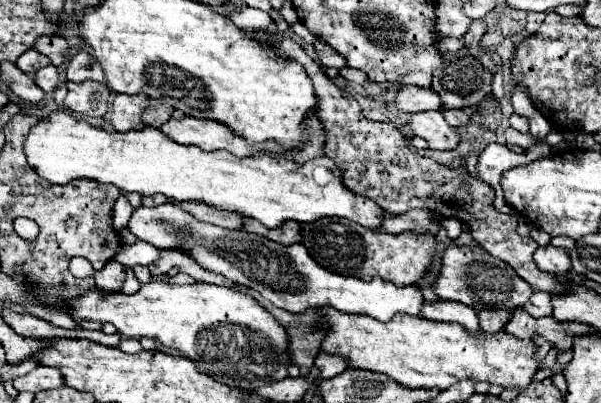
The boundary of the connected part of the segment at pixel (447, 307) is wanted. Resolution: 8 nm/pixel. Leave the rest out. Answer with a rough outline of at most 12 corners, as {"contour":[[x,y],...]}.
{"contour":[[425,301],[419,317],[461,323],[481,333],[475,309],[453,301]]}

